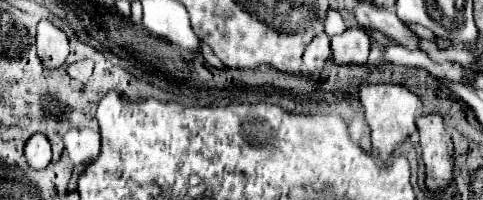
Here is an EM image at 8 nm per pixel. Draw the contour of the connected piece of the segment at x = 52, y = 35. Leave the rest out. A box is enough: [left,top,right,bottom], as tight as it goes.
[36,21,68,69]

